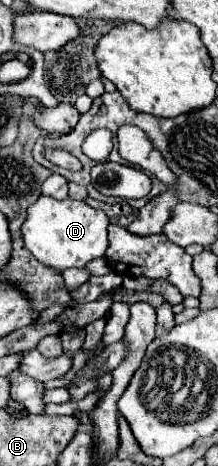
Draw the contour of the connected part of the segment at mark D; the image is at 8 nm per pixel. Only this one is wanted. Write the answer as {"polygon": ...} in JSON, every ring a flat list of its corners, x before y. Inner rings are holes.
{"polygon":[[42,195,34,205,22,225,24,243,30,253,46,267,62,273,70,267,84,269,92,259,104,257,108,249,108,215,102,209,92,209,84,201,64,199,54,201]]}

